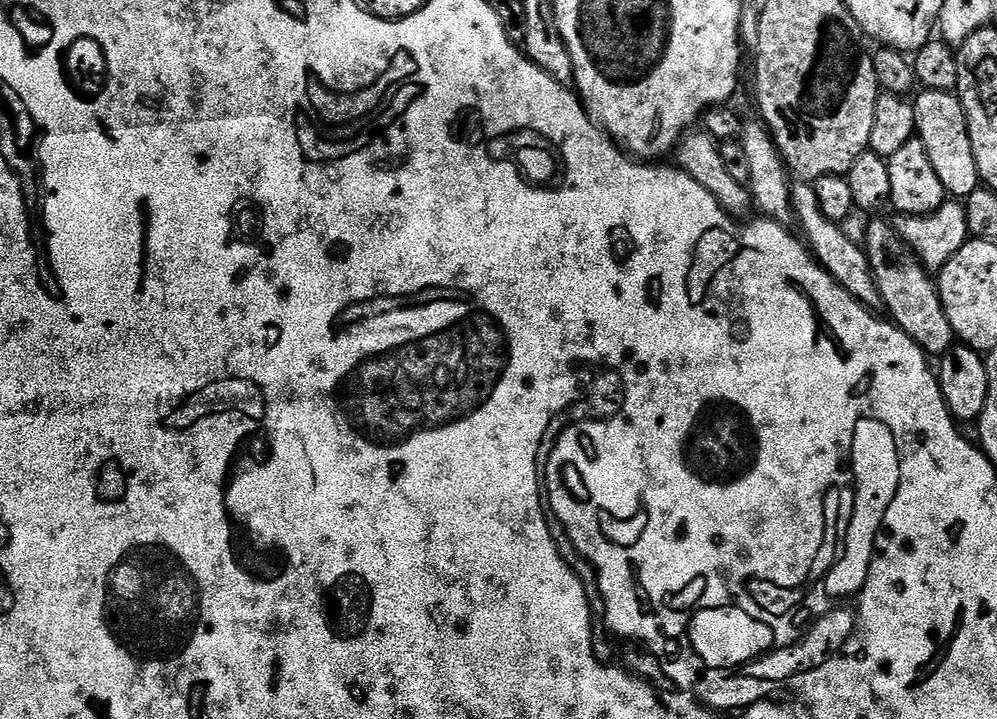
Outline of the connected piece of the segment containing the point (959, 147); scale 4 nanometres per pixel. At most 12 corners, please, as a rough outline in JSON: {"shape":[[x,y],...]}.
{"shape":[[926,88],[915,97],[916,136],[945,193],[981,187],[963,102]]}

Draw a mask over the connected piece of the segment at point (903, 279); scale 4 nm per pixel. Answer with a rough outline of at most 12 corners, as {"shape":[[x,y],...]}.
{"shape":[[889,221],[868,254],[887,315],[929,357],[957,338],[940,289]]}

